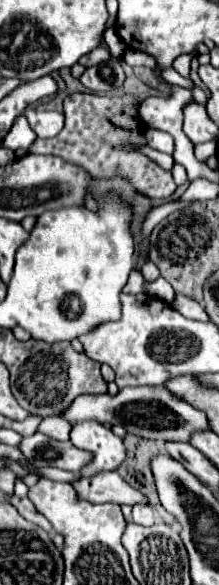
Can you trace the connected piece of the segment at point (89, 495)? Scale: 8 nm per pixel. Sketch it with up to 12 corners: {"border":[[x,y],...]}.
{"border":[[114,471],[72,481],[90,503],[148,503]]}

